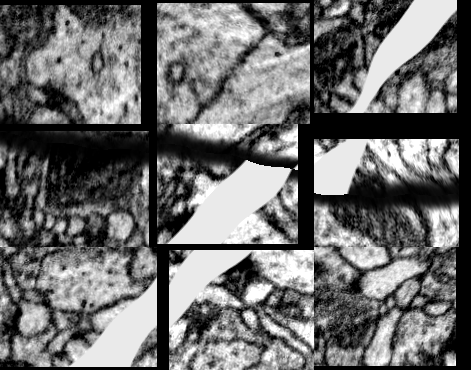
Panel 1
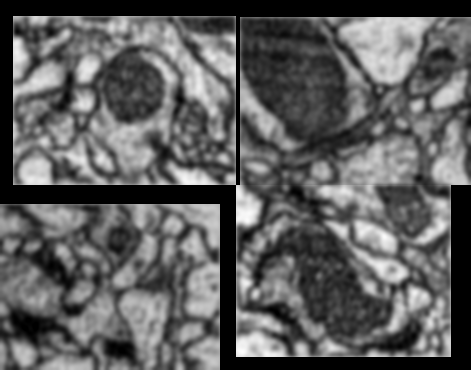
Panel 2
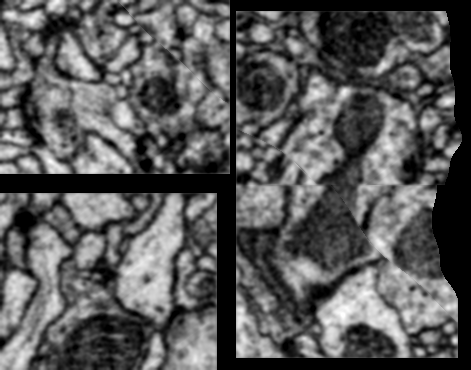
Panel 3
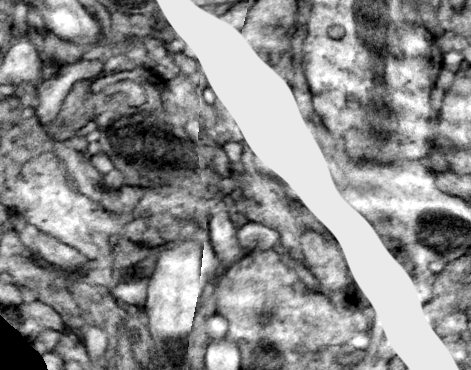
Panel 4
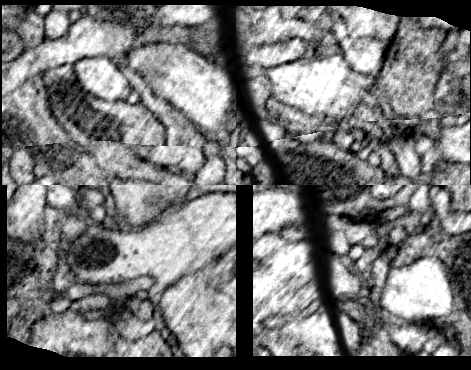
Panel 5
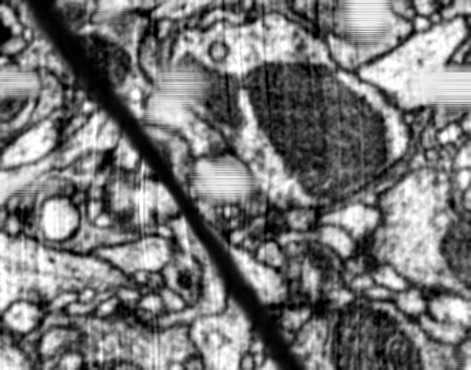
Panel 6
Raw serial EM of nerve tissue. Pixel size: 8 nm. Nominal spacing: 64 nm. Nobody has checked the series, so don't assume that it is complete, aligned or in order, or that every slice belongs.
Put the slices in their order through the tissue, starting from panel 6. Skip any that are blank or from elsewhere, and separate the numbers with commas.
6, 2, 3, 4, 1, 5

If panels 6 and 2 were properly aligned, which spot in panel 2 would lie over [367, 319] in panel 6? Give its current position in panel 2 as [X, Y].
[308, 241]

